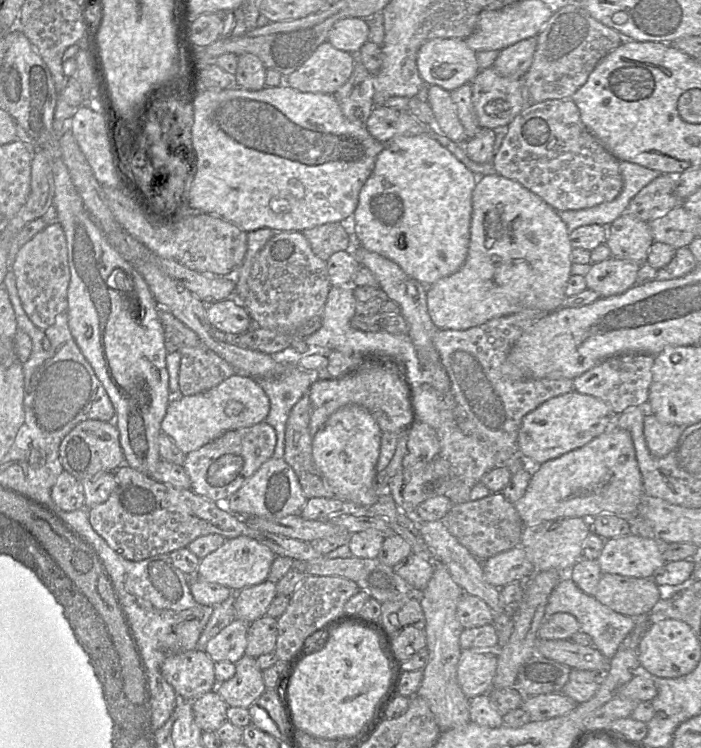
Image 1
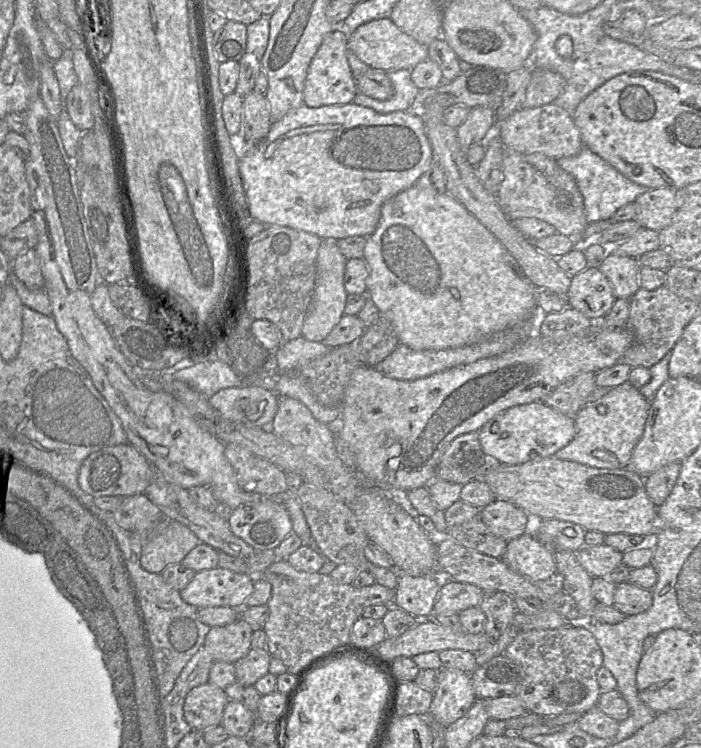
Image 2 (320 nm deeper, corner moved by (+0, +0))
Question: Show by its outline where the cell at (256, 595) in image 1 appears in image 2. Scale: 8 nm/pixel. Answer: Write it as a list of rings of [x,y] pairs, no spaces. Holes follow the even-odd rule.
[[[243,619],[224,626],[211,627],[204,641],[204,647],[214,661],[235,663],[246,656],[251,649],[253,630]]]

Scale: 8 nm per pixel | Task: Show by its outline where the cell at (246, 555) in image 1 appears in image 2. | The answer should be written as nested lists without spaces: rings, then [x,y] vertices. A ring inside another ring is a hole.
[[[216,567],[196,572],[193,579],[180,590],[182,599],[196,607],[243,608],[253,592],[254,579],[243,573]]]

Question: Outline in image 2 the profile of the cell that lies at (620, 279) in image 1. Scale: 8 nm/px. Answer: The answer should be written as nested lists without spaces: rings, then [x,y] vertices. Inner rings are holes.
[[[588,266],[571,278],[567,292],[568,306],[593,322],[604,317],[615,300],[613,287],[598,266]]]

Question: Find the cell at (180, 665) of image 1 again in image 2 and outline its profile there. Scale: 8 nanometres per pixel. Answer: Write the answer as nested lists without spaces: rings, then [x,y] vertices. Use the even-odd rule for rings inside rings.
[[[206,682],[188,692],[183,704],[183,714],[192,730],[204,731],[221,724],[224,708],[229,698],[224,689]]]

